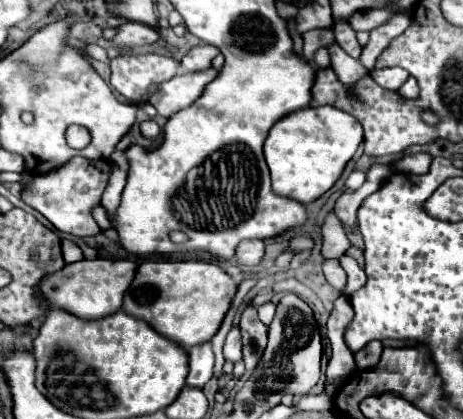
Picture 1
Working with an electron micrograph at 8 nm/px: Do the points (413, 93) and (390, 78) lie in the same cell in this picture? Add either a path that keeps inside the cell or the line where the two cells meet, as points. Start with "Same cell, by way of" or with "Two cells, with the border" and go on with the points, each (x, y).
Two cells, with the border (398, 91), (399, 87), (401, 87), (401, 85), (403, 85), (403, 83), (405, 83), (405, 81), (407, 81), (407, 79), (410, 76)

